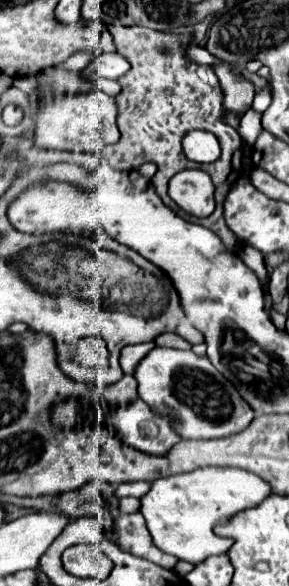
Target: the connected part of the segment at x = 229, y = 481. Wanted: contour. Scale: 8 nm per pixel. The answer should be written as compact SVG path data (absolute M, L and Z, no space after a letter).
M202 467L192 473L180 473L156 479L148 495L142 497L140 513L146 519L148 531L162 551L188 561L192 565L212 555L228 553L234 545L230 537L218 537L212 529L226 521L236 511L256 507L272 493L272 487L258 475L238 467Z

